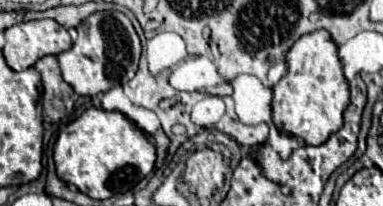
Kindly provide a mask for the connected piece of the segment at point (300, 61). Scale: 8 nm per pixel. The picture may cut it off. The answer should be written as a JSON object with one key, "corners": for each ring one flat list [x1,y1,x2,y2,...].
{"corners":[[326,31,304,35,290,47,288,75,282,77,272,91,272,123,280,133,294,135,306,145,322,145,342,127,342,111,346,111,346,103,350,103,350,91,336,45]]}

